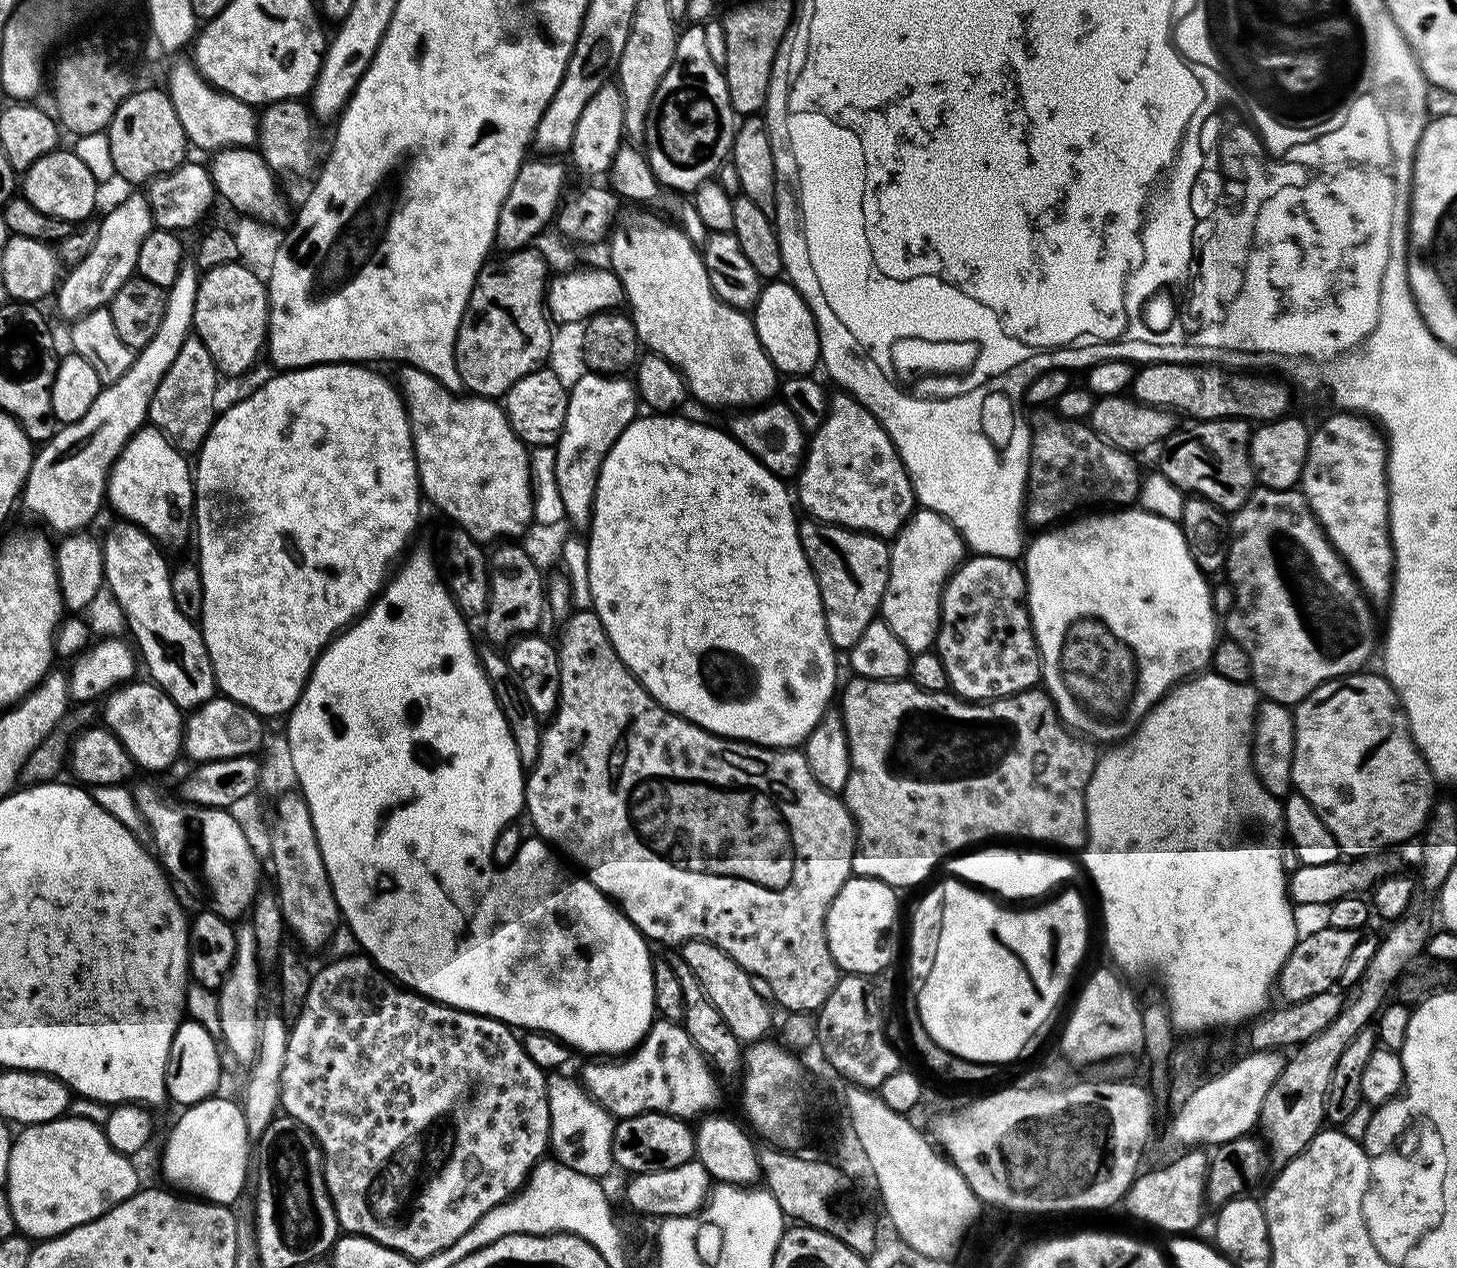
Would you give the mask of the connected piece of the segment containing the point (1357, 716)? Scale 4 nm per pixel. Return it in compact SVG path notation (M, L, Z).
M1368 671L1326 682L1294 708L1292 787L1295 795L1310 802L1314 814L1322 818L1326 830L1334 834L1334 842L1338 842L1341 853L1348 858L1367 858L1388 850L1391 844L1415 841L1423 833L1437 799L1437 781L1412 741L1408 715L1401 707L1396 687L1387 676L1375 676Z

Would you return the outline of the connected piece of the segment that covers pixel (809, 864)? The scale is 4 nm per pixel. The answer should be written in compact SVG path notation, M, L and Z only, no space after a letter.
M573 611L563 624L557 651L560 675L557 708L555 715L541 731L536 765L527 773L524 782L524 812L536 831L533 833L565 857L568 855L570 859L577 860L584 867L586 879L602 895L615 902L627 920L649 941L681 946L688 940L705 940L724 951L750 976L764 978L772 991L771 999L777 1000L785 1013L819 1012L842 975L830 954L826 938L826 914L838 890L842 890L844 883L853 876L856 824L843 799L837 793L825 790L818 778L814 778L808 757L803 751L796 748L763 748L747 740L730 740L726 736L707 732L705 728L691 724L685 716L663 708L640 685L639 678L626 667L622 658L618 658L606 634L606 626L602 626L596 612Z

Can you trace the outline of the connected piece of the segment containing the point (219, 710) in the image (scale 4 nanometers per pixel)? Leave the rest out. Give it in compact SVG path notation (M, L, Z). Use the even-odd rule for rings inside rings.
M217 694L200 708L193 708L187 713L184 721L183 755L189 756L196 764L205 764L211 760L259 753L260 743L264 740L264 724L265 721L254 710L234 702L228 696Z

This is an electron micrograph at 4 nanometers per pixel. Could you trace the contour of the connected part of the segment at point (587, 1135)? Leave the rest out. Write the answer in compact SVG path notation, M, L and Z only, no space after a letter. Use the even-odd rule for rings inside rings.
M552 1074L548 1076L548 1085L546 1086L546 1098L550 1102L550 1138L548 1139L550 1145L550 1152L555 1159L560 1160L566 1166L570 1166L570 1170L578 1170L578 1174L586 1174L587 1176L594 1176L597 1178L604 1178L608 1171L613 1171L614 1165L612 1163L612 1143L614 1142L614 1130L616 1129L617 1121L614 1119L611 1112L606 1111L596 1099L588 1093L588 1089L584 1087L579 1079L571 1080L568 1076L556 1076L560 1074Z

